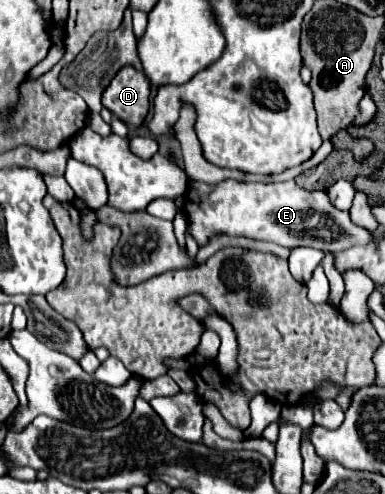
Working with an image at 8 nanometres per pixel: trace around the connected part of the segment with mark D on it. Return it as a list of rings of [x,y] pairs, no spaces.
[[[123,66],[103,92],[103,106],[131,126],[141,126],[149,112],[149,80],[133,66]]]

